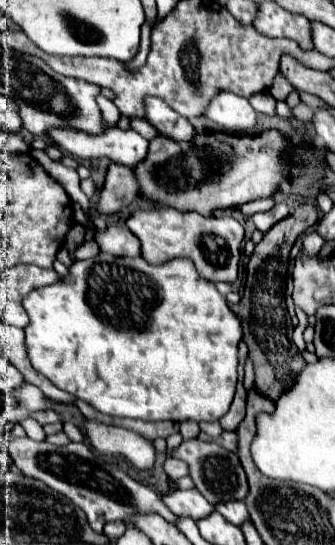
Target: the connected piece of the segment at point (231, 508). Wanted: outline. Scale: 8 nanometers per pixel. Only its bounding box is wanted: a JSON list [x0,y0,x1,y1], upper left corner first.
[215,502,249,526]

